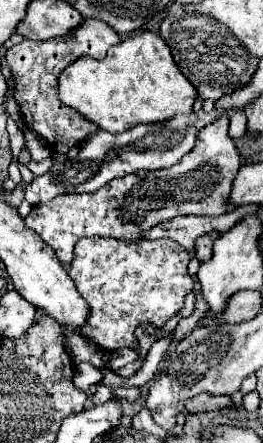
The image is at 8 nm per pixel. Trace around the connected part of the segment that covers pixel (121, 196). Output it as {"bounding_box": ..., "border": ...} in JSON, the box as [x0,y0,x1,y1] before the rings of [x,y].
{"bounding_box":[25,115,241,265],"border":[[[221,115],[197,133],[197,143],[177,165],[161,171],[149,171],[143,179],[127,175],[113,179],[95,193],[65,193],[53,201],[35,205],[25,217],[25,225],[37,231],[59,257],[61,265],[73,261],[75,243],[81,237],[103,235],[115,239],[139,239],[153,225],[177,215],[223,215],[231,183],[241,167],[235,141],[227,135],[229,117]]]}

